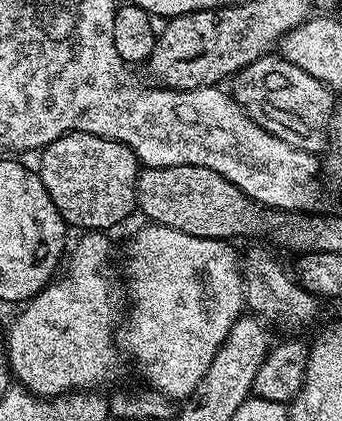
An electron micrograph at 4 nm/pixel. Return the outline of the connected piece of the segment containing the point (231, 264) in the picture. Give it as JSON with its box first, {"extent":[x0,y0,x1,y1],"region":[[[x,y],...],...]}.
{"extent":[121,223,245,402],"region":[[[144,223],[144,228],[132,238],[127,244],[127,284],[125,280],[125,292],[128,297],[132,296],[131,304],[125,312],[125,319],[121,324],[121,344],[129,355],[135,359],[139,372],[148,380],[150,387],[165,395],[174,402],[186,401],[188,396],[197,390],[197,382],[205,378],[205,370],[209,370],[209,362],[225,342],[229,330],[239,321],[239,317],[245,312],[245,299],[243,296],[243,274],[241,271],[241,256],[237,251],[231,249],[232,245],[225,240],[214,240],[213,238],[197,238],[193,234],[185,234],[181,230],[173,230],[164,224]]]}

